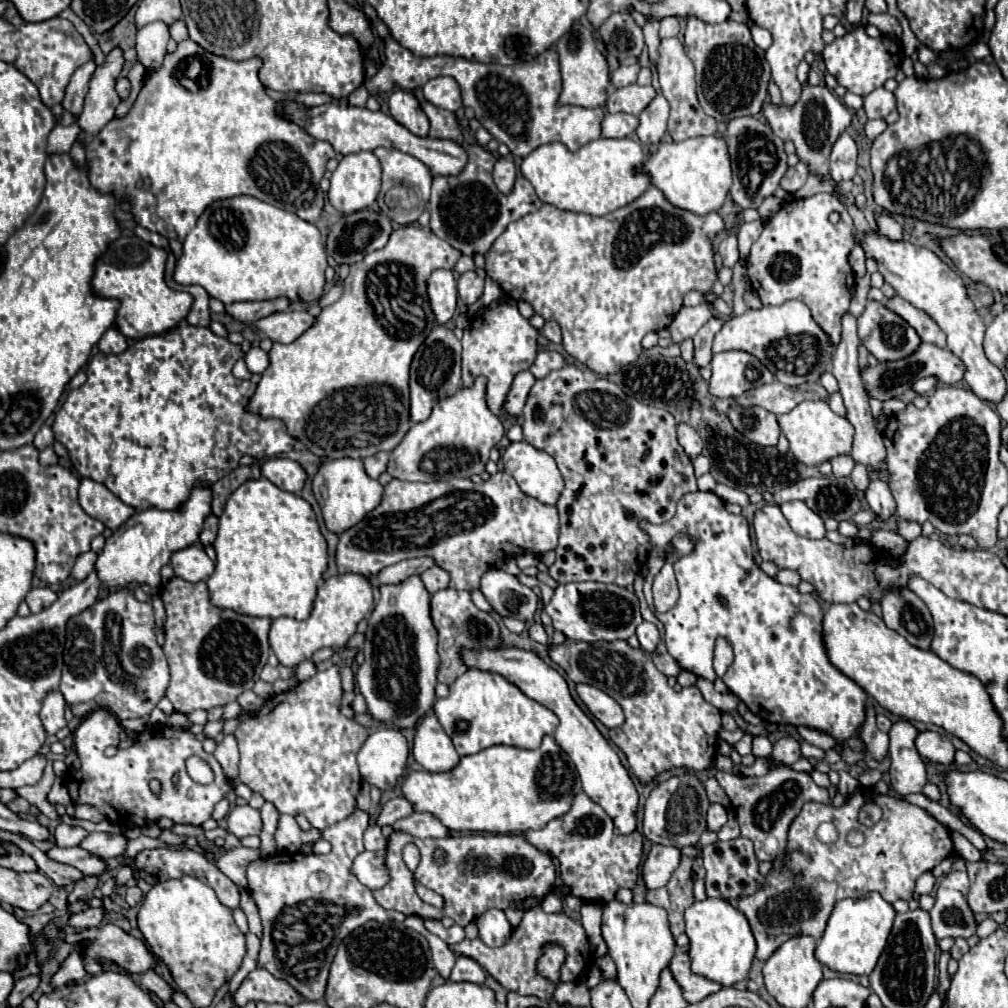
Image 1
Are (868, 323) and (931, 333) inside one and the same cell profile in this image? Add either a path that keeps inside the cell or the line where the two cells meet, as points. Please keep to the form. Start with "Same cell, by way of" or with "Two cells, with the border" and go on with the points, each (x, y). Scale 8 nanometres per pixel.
Two cells, with the border (884, 301), (885, 306), (890, 311), (900, 315), (906, 323), (909, 323), (916, 330), (916, 333), (923, 342)

